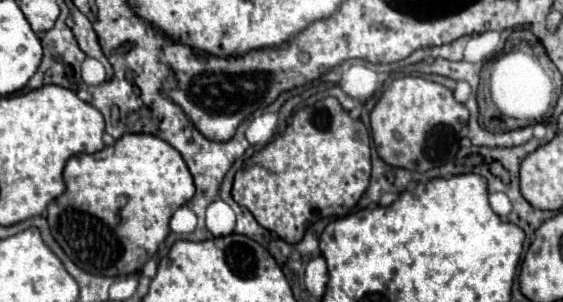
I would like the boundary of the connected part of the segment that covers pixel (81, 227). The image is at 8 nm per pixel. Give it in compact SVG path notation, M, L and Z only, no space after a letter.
M126 133L114 145L104 147L98 153L82 153L68 159L64 169L66 191L48 205L48 225L58 245L80 265L80 269L96 275L134 275L142 265L158 251L158 245L170 233L170 217L182 205L186 205L194 193L192 175L182 155L156 135Z

